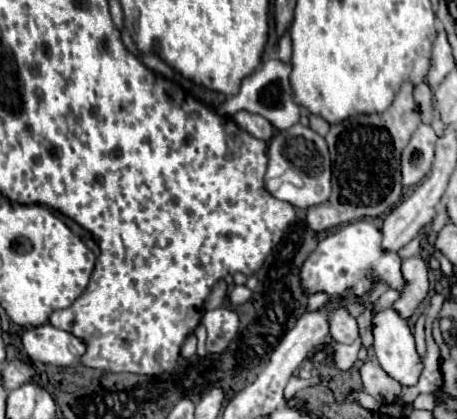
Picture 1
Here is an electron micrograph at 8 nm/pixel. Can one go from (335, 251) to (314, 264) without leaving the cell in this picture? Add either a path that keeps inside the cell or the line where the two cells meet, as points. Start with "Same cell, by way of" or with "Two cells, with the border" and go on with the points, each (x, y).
Same cell, by way of (315, 268)

